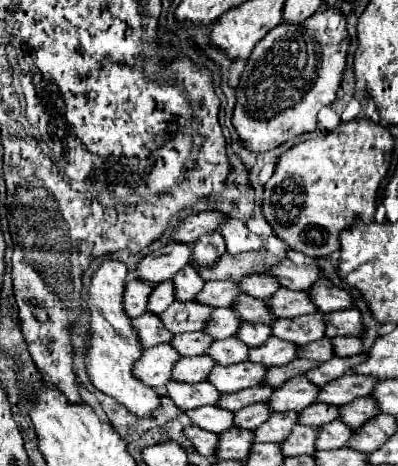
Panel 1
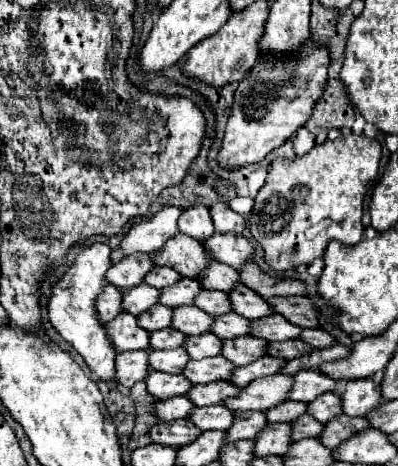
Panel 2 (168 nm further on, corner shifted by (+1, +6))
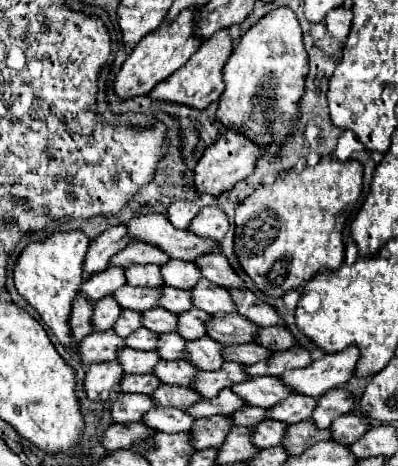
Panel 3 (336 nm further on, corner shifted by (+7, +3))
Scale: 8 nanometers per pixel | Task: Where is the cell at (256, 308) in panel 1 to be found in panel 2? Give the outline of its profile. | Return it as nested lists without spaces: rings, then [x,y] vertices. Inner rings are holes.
[[[202,291],[198,293],[198,309],[210,313],[210,315],[224,315],[224,313],[230,313],[232,307],[230,307],[230,299],[228,299],[228,293],[222,293],[222,291]]]

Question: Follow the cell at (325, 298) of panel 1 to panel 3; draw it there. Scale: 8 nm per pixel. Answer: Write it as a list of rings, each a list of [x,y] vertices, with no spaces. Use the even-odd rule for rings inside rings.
[[[212,252],[212,256],[204,256],[204,260],[196,262],[200,264],[200,270],[204,272],[206,280],[212,280],[214,284],[224,288],[246,288],[244,280],[230,266],[228,258],[222,252]]]

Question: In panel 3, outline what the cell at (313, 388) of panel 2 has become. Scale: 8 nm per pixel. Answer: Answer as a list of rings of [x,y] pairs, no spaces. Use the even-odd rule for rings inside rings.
[[[260,376],[260,378],[250,378],[244,384],[234,384],[232,390],[242,398],[248,400],[250,406],[260,406],[260,408],[272,408],[280,404],[280,400],[288,398],[294,394],[292,388],[288,388],[280,378],[276,376]]]

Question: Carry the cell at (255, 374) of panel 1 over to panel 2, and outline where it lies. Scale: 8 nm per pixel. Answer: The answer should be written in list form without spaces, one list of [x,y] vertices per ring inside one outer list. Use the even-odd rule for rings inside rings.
[[[220,355],[220,357],[202,359],[202,361],[190,361],[190,365],[186,365],[182,375],[186,379],[190,379],[190,383],[194,383],[194,385],[198,385],[198,383],[204,385],[204,383],[228,379],[232,369],[234,369],[234,365]]]

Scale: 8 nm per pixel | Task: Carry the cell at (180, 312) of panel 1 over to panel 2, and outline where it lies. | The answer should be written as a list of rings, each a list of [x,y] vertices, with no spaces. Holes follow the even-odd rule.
[[[158,303],[150,307],[146,313],[138,315],[138,327],[146,331],[158,331],[158,329],[170,327],[170,319],[172,319],[172,309]]]

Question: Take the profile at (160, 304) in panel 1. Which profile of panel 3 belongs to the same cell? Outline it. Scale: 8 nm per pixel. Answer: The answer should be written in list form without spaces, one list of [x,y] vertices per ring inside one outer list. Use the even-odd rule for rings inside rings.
[[[106,296],[104,300],[96,300],[96,312],[92,314],[92,322],[96,324],[96,330],[112,328],[120,314],[122,306],[114,300],[114,296]]]

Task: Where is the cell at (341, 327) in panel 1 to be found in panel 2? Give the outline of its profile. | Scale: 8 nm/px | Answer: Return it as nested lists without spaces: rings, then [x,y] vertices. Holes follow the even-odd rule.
[[[292,295],[292,297],[268,297],[270,305],[274,305],[274,313],[280,313],[286,321],[306,329],[318,327],[318,317],[316,309],[312,307],[308,297],[302,295]]]

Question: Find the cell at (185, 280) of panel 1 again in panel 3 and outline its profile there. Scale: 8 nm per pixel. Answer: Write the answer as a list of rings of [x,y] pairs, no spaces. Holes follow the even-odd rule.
[[[146,264],[140,268],[126,268],[126,282],[130,286],[144,286],[144,288],[158,288],[160,284],[164,284],[162,274],[160,274],[160,266],[156,264]]]

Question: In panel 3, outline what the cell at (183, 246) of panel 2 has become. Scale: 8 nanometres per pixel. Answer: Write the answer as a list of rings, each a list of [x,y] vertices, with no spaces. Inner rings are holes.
[[[136,240],[136,242],[128,244],[128,248],[124,248],[124,252],[120,252],[120,256],[116,256],[116,260],[112,260],[112,266],[122,266],[122,268],[144,266],[144,264],[164,266],[166,262],[170,262],[170,256],[166,252],[162,252],[158,246]]]

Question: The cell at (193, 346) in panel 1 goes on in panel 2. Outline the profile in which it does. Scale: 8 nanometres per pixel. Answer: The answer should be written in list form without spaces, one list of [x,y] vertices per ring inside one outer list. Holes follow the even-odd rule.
[[[160,329],[150,333],[150,347],[152,349],[176,349],[184,343],[186,335],[174,329]]]

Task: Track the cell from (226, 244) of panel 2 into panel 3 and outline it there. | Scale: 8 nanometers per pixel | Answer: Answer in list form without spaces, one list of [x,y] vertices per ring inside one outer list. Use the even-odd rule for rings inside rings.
[[[164,214],[132,218],[128,222],[128,232],[132,232],[136,240],[160,246],[160,250],[168,252],[170,258],[180,258],[188,262],[194,262],[196,258],[210,254],[214,252],[214,248],[218,248],[216,240],[204,240],[190,230],[172,228]]]

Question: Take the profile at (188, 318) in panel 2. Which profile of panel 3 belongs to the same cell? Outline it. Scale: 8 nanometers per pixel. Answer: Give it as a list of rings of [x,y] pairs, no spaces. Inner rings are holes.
[[[152,308],[152,312],[144,312],[144,326],[156,334],[176,332],[178,328],[178,314],[166,308]]]

